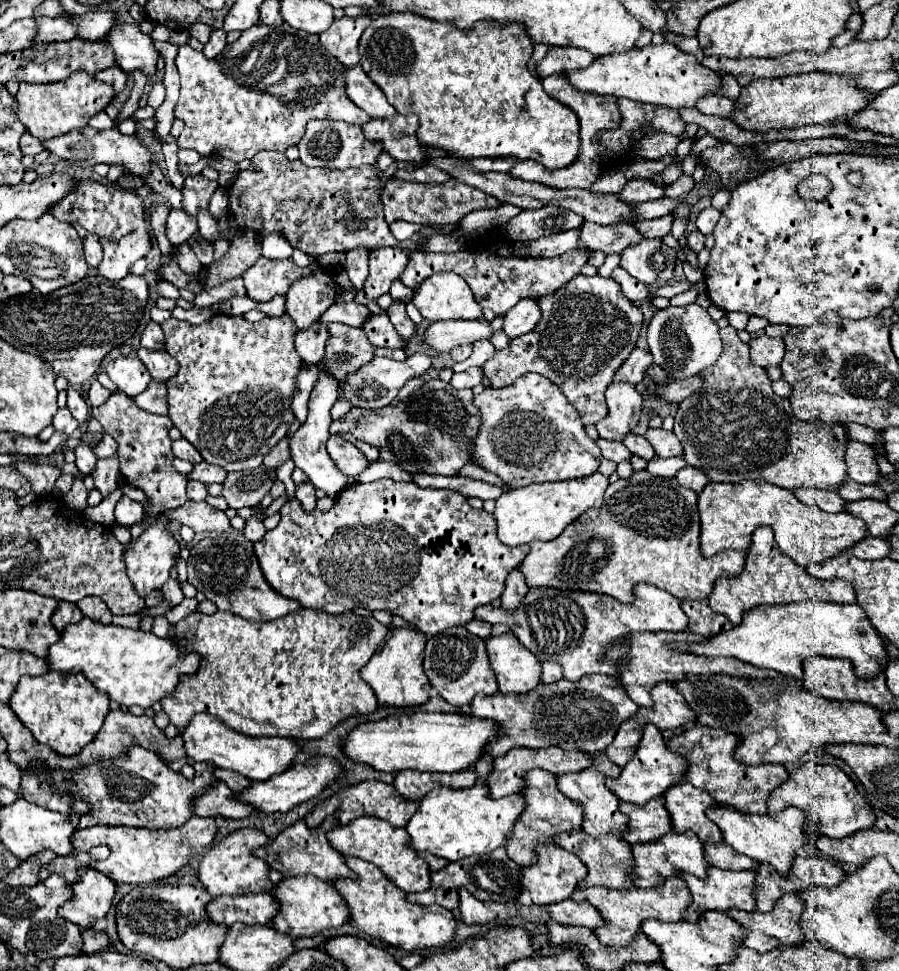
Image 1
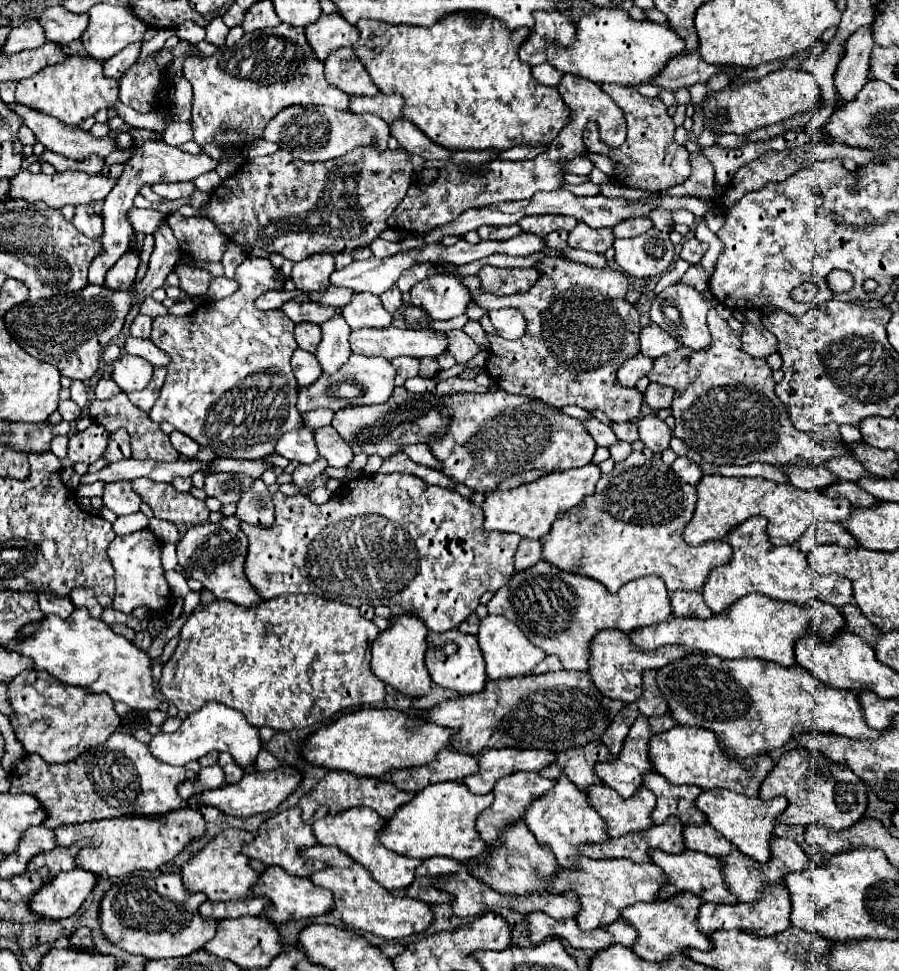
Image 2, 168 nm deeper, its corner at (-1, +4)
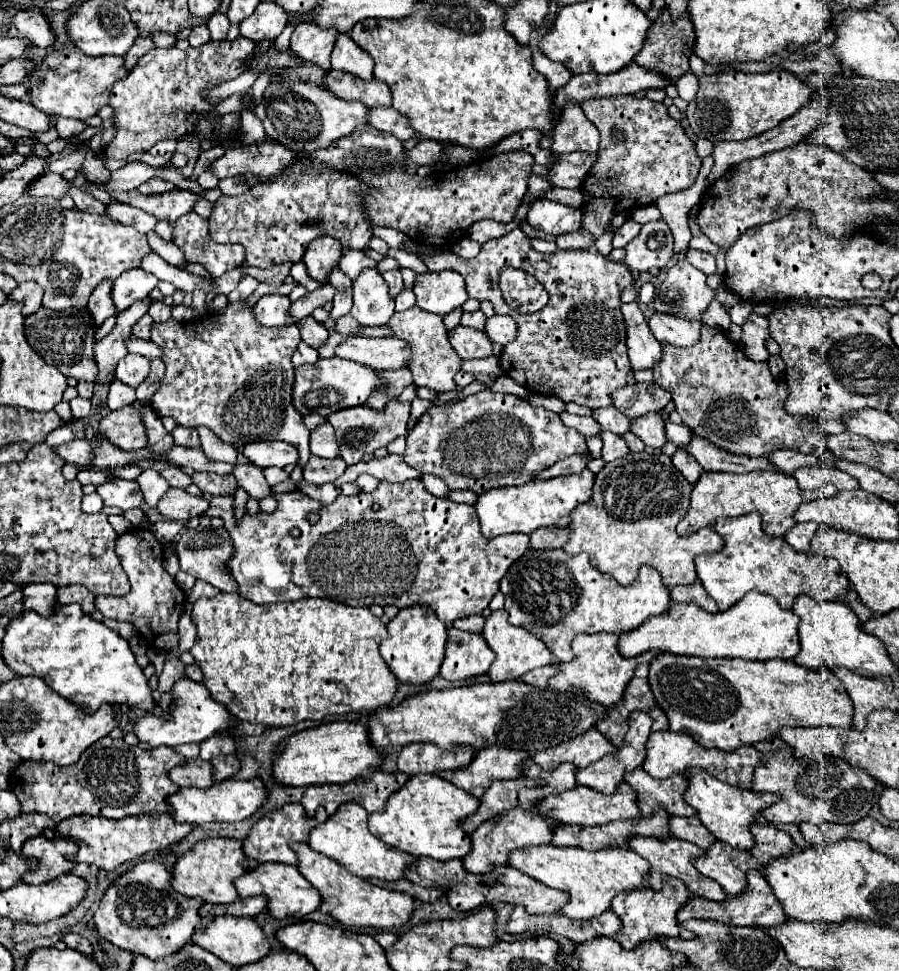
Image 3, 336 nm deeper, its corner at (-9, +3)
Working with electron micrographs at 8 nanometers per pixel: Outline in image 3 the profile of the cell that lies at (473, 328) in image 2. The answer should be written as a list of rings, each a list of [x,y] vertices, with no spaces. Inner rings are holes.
[[[475,311],[475,313],[463,313],[463,317],[461,317],[461,325],[467,325],[467,327],[473,327],[473,329],[479,329],[479,331],[483,331],[483,327],[485,327],[485,315],[483,315],[483,311]]]

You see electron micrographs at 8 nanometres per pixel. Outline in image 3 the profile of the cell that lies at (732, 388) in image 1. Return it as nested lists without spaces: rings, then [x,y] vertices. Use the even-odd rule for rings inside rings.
[[[701,327],[701,339],[691,347],[663,345],[661,361],[653,365],[653,381],[671,393],[671,399],[677,405],[677,413],[693,433],[713,441],[717,447],[749,457],[763,457],[765,453],[777,449],[793,449],[805,455],[821,457],[825,449],[825,431],[811,417],[789,415],[785,411],[785,395],[789,393],[783,381],[775,381],[767,363],[755,363],[745,357],[739,345],[727,339],[725,331],[715,327]]]

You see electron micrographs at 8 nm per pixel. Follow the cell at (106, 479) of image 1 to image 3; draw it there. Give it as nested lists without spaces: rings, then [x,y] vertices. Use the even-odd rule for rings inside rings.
[[[135,401],[133,405],[111,411],[99,425],[99,433],[107,437],[107,441],[113,441],[113,445],[125,449],[125,451],[137,451],[141,447],[147,447],[147,433],[143,425],[143,417],[139,413],[141,407],[149,405],[149,401]]]

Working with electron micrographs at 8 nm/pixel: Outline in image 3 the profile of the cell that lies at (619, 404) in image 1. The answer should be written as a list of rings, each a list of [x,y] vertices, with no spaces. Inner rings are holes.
[[[621,305],[625,331],[627,331],[627,355],[633,369],[651,369],[661,359],[661,343],[649,331],[649,325],[639,309],[639,305]]]

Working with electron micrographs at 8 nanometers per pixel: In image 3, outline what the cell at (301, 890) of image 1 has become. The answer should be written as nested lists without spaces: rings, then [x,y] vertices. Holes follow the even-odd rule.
[[[263,863],[263,865],[257,865],[257,869],[247,871],[241,877],[237,877],[233,881],[233,885],[235,885],[241,899],[253,897],[253,895],[265,895],[267,897],[267,911],[277,919],[285,919],[289,915],[305,917],[305,915],[317,911],[321,905],[321,897],[317,897],[317,889],[313,889],[313,885],[307,885],[305,877],[301,877],[301,873],[297,873],[295,865]]]

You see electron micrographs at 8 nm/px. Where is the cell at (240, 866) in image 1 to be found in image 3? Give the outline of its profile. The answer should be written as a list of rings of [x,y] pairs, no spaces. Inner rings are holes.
[[[207,837],[207,839],[197,841],[193,849],[189,849],[177,859],[177,863],[171,869],[171,887],[185,897],[201,897],[205,903],[233,903],[237,899],[237,889],[233,887],[233,879],[245,873],[243,863],[245,863],[245,855],[243,855],[241,841],[225,839],[225,837],[215,837],[215,839]]]

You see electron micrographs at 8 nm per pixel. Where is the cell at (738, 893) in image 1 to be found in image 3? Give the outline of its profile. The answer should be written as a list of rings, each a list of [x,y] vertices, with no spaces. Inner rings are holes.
[[[631,837],[631,839],[629,839],[629,849],[633,849],[635,853],[639,853],[643,859],[649,861],[647,885],[649,885],[651,889],[661,889],[665,877],[677,877],[677,879],[681,879],[681,881],[685,883],[685,887],[687,887],[687,891],[689,891],[691,895],[697,895],[697,897],[703,897],[703,899],[711,899],[711,901],[723,901],[723,899],[727,897],[725,891],[723,891],[715,881],[711,881],[709,877],[699,875],[699,873],[695,871],[695,867],[693,867],[691,861],[693,861],[693,857],[701,857],[703,851],[701,851],[697,845],[689,843],[689,841],[681,841],[681,839],[673,839],[673,837],[669,837],[669,839]]]

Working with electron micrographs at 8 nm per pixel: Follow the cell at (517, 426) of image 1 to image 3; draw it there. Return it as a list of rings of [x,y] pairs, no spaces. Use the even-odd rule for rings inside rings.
[[[485,389],[449,407],[431,405],[421,415],[413,431],[407,435],[407,449],[403,459],[409,467],[421,473],[437,475],[449,489],[469,489],[473,493],[481,493],[495,487],[523,485],[535,479],[541,471],[549,469],[551,465],[573,453],[587,453],[585,437],[575,429],[565,427],[563,421],[559,421],[557,413],[547,411],[543,407],[533,407],[521,397]]]

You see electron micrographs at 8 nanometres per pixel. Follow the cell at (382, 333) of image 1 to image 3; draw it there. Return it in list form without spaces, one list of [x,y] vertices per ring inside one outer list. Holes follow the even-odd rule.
[[[363,269],[353,279],[353,309],[351,315],[361,325],[385,325],[395,313],[395,303],[377,269]]]

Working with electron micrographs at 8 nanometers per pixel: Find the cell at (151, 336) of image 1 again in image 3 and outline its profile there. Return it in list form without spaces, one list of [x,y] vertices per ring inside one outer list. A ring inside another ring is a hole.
[[[151,315],[141,317],[141,319],[131,327],[133,335],[135,335],[135,337],[139,337],[139,339],[149,339],[149,337],[151,337],[151,323],[153,323]]]

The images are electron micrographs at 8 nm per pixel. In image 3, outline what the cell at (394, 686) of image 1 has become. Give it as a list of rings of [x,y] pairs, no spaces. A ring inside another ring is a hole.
[[[411,605],[399,609],[399,613],[387,625],[387,637],[381,641],[381,657],[389,663],[389,669],[403,683],[421,685],[431,681],[443,663],[445,643],[447,643],[447,627],[439,621],[439,617],[425,605]]]

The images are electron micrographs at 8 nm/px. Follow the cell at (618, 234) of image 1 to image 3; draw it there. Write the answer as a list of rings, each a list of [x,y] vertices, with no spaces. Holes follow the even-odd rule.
[[[581,229],[581,231],[557,235],[555,243],[557,243],[559,249],[581,249],[581,247],[585,249],[585,247],[591,243],[591,237],[589,237],[589,233],[585,233],[585,231]]]

